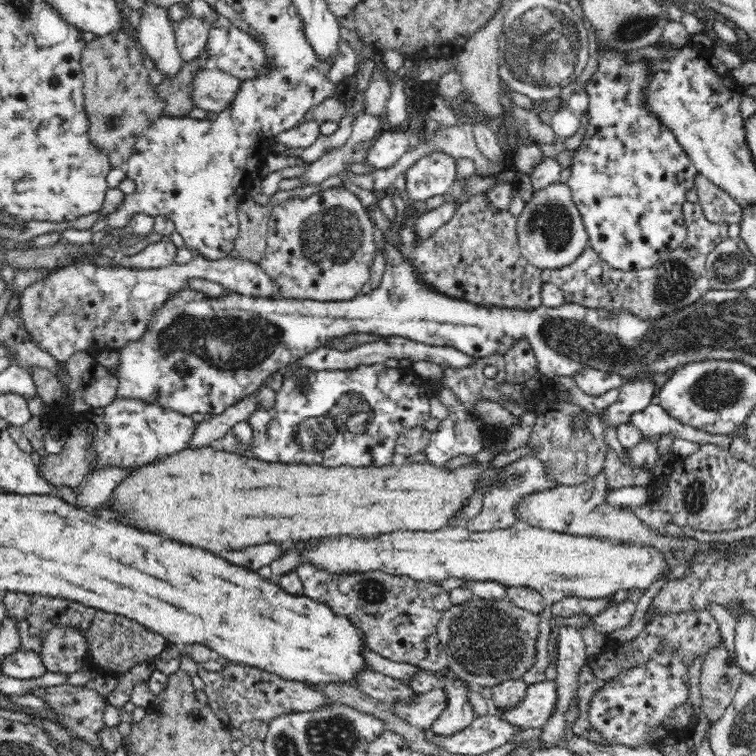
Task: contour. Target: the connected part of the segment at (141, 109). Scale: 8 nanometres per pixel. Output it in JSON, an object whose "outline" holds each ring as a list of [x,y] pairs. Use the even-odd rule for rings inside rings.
{"outline":[[[121,30],[102,38],[95,37],[86,44],[81,54],[88,137],[92,144],[108,155],[111,168],[121,167],[132,154],[134,142],[154,120],[164,115],[164,101],[148,79],[149,69],[144,66],[144,59],[132,37]]]}

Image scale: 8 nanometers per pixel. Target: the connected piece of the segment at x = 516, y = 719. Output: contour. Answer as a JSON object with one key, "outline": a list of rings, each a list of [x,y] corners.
{"outline":[[[545,680],[528,685],[523,699],[509,709],[492,709],[491,712],[502,720],[507,720],[516,728],[540,728],[556,706],[556,682]]]}

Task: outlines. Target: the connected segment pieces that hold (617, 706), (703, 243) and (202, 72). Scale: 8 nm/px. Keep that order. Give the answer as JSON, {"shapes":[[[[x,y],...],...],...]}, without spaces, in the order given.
{"shapes":[[[[676,649],[656,651],[647,663],[629,668],[596,691],[587,710],[590,726],[610,744],[642,746],[650,744],[650,732],[662,726],[676,708],[688,704],[688,665]]],[[[686,201],[682,205],[687,237],[676,250],[662,255],[659,262],[646,269],[618,270],[607,265],[590,246],[566,266],[542,270],[540,278],[562,289],[566,303],[576,303],[588,308],[604,308],[608,311],[628,311],[644,319],[671,315],[696,302],[711,289],[707,277],[707,256],[720,242],[728,239],[728,224],[710,222],[699,203]]],[[[200,68],[192,80],[192,99],[207,112],[222,112],[228,108],[240,90],[241,79],[218,68]]]]}

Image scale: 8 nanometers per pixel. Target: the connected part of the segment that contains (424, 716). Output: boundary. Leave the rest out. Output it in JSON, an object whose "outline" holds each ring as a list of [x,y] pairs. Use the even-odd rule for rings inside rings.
{"outline":[[[438,686],[426,693],[420,693],[411,701],[393,702],[391,709],[398,718],[429,732],[446,707],[447,693],[443,691],[442,686]]]}

